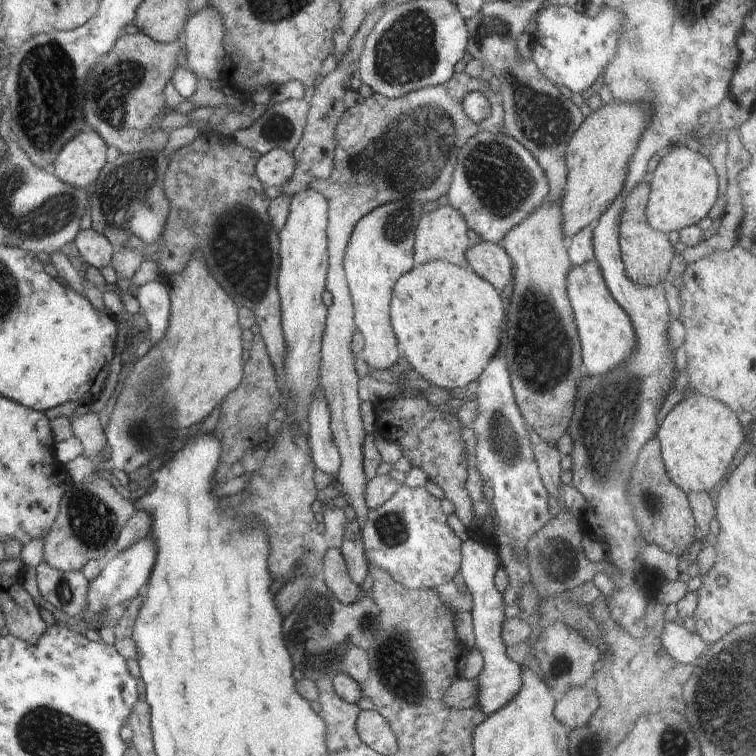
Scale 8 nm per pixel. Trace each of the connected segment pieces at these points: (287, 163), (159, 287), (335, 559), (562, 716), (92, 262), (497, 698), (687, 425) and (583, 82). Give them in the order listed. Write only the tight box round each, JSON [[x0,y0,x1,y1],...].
[[255,149,294,188],[137,281,170,346],[322,548,361,604],[554,686,601,731],[74,227,115,270],[460,538,522,716],[658,392,746,495],[530,5,622,93]]

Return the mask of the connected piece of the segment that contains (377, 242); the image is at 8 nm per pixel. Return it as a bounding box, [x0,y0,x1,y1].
[344,200,423,370]

